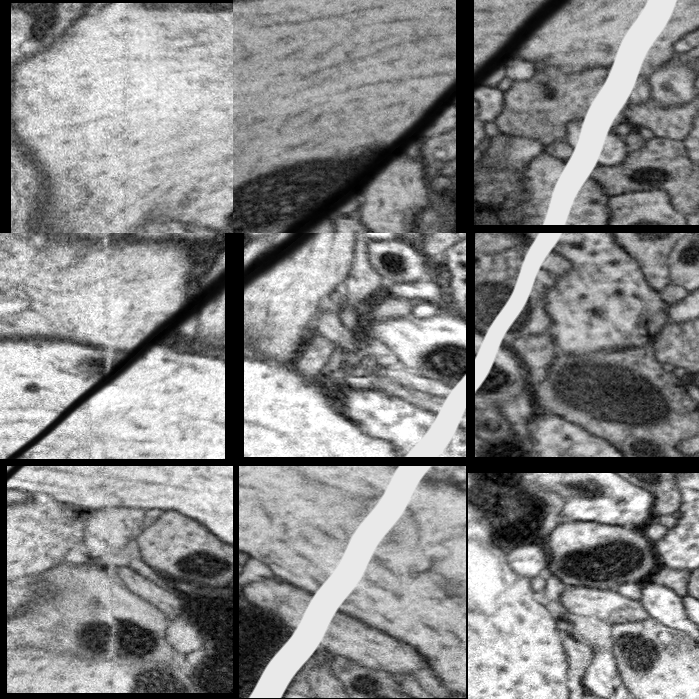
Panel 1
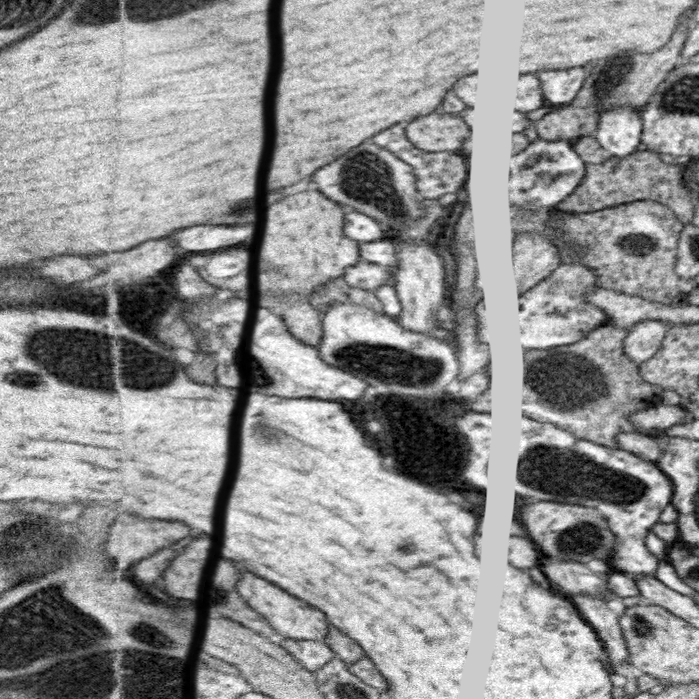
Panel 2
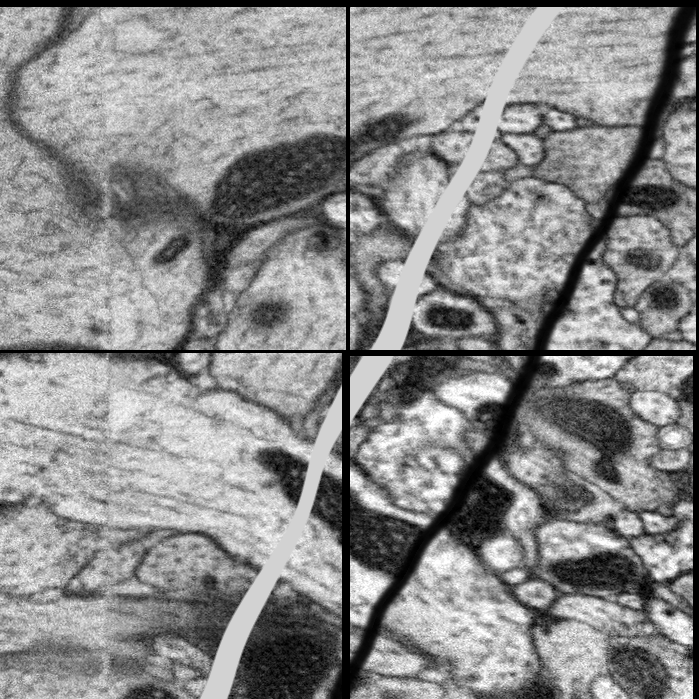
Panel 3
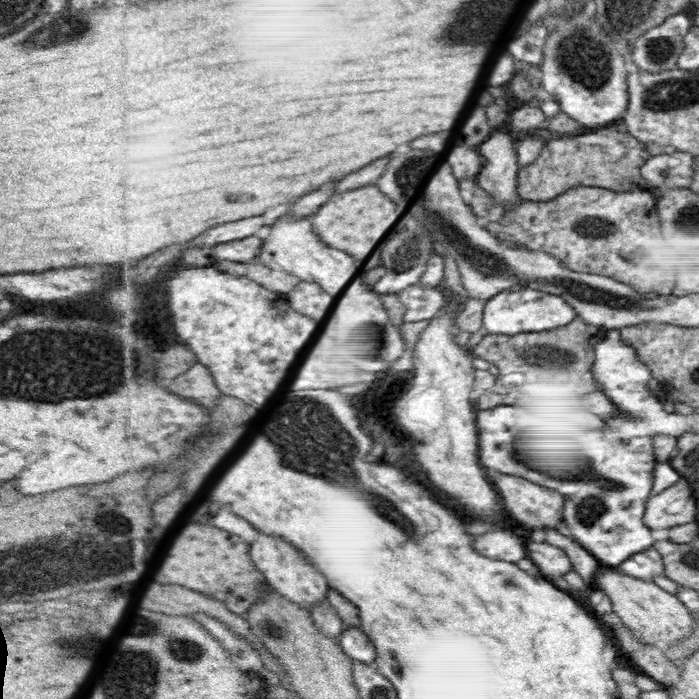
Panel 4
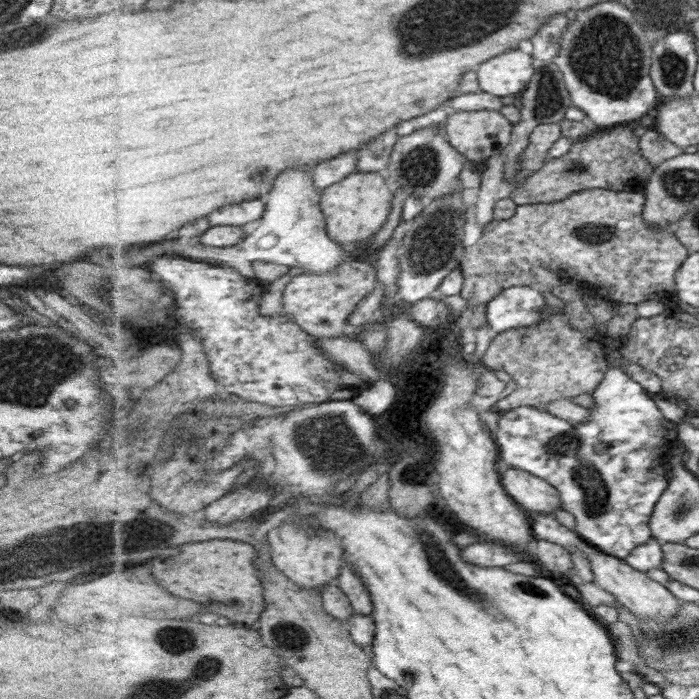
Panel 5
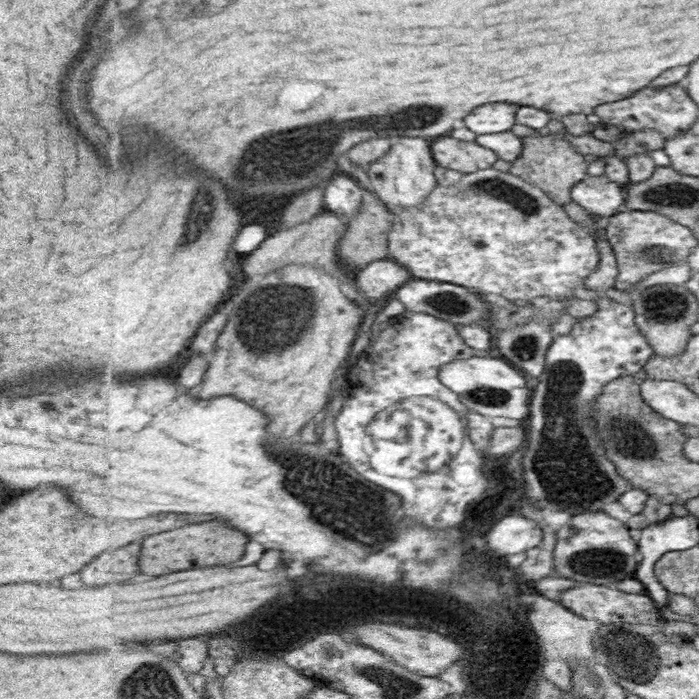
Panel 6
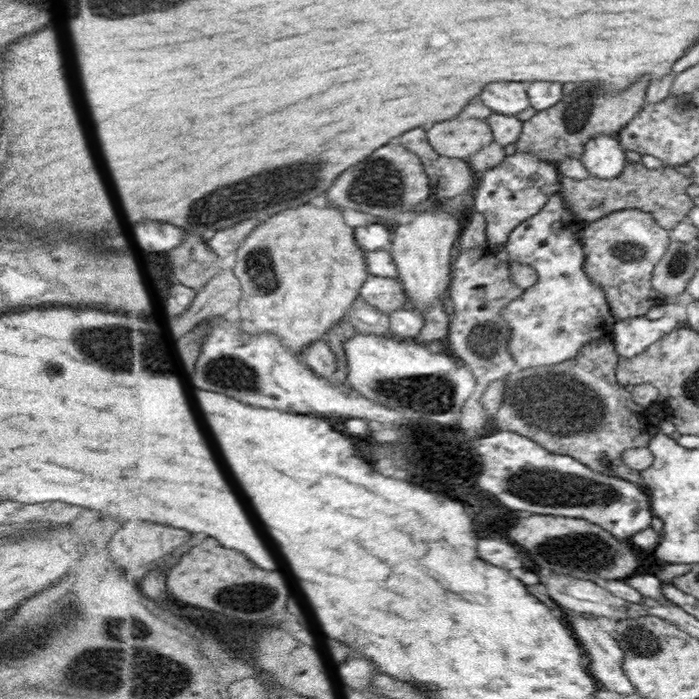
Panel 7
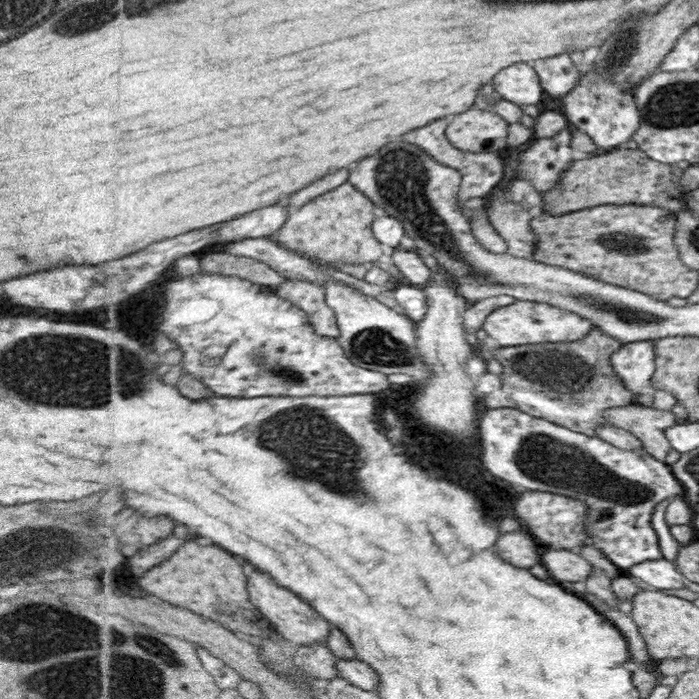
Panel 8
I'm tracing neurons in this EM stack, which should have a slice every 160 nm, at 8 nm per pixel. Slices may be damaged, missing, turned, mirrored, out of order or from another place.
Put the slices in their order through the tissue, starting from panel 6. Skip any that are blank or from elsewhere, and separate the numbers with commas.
6, 3, 1, 7, 2, 8, 4, 5

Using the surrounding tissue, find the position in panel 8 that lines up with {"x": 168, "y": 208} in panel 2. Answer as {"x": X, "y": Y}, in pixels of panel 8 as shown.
{"x": 168, "y": 209}

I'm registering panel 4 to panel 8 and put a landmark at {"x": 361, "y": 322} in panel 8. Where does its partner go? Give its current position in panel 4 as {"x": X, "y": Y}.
{"x": 359, "y": 316}

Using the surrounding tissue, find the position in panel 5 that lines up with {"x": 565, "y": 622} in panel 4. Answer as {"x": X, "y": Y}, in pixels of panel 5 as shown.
{"x": 570, "y": 625}

